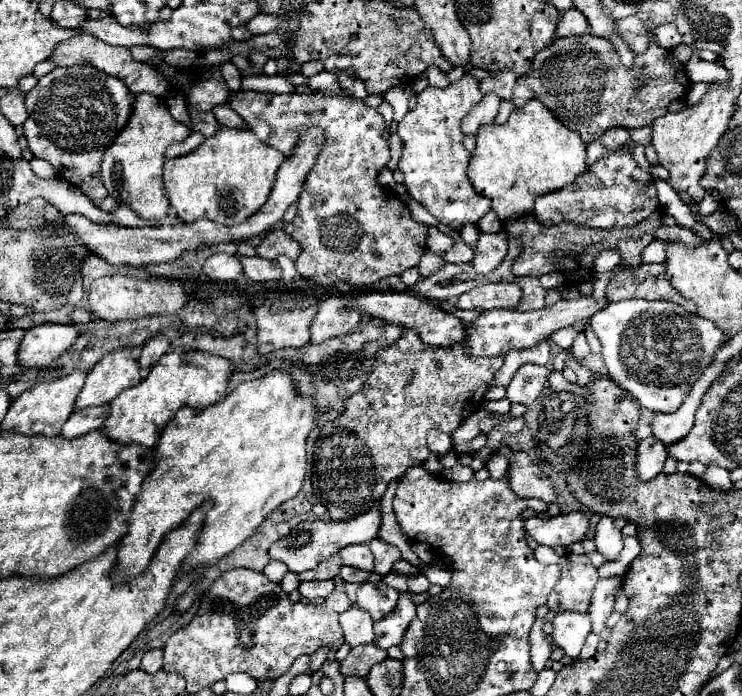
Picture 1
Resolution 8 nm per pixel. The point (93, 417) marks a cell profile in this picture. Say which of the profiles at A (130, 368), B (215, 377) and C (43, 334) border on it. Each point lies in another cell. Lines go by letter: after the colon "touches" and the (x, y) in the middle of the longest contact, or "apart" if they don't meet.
A: touches (91, 405)
B: touches (107, 417)
C: apart

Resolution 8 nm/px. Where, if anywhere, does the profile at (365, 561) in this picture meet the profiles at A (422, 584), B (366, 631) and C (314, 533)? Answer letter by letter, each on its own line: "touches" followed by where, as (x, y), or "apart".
A: apart
B: apart
C: touches (351, 545)

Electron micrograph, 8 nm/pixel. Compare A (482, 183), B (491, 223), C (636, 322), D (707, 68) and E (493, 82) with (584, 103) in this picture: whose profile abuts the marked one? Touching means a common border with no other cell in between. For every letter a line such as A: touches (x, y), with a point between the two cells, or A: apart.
A: touches (555, 116)
B: apart
C: apart
D: touches (686, 74)
E: touches (512, 88)

